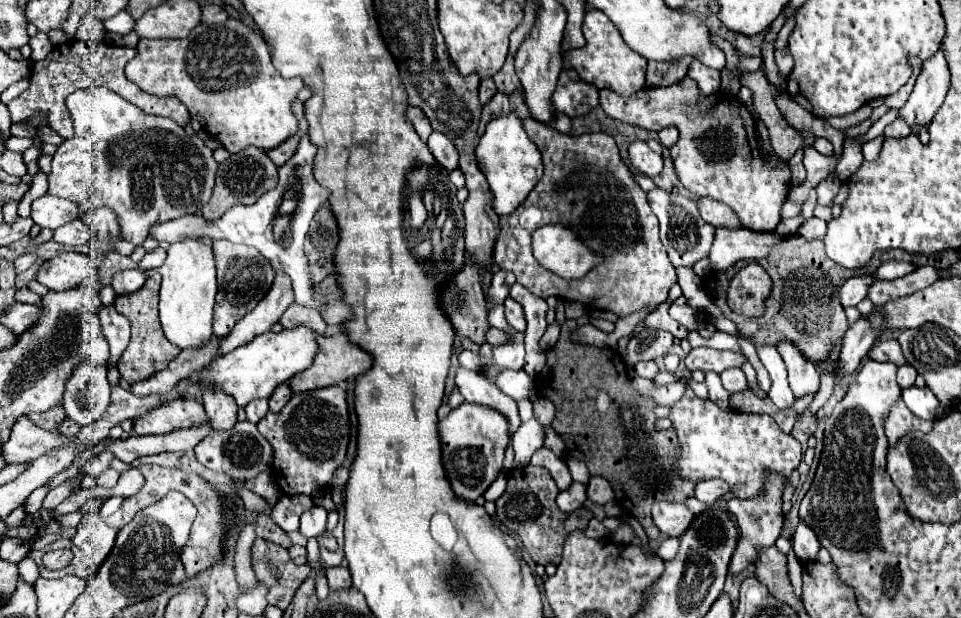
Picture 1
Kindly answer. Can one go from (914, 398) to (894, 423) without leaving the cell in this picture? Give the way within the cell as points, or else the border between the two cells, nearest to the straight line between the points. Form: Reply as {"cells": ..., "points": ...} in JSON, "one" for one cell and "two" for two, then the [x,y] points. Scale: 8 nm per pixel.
{"cells":"two","points":[[900,399],[919,418],[934,421]]}

